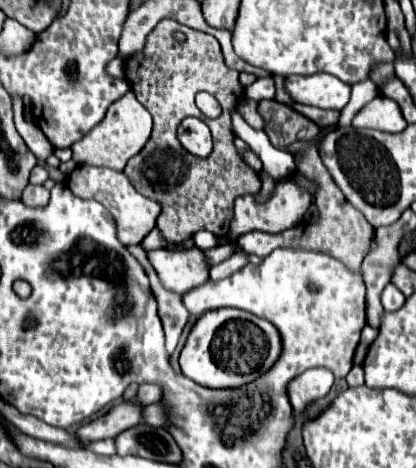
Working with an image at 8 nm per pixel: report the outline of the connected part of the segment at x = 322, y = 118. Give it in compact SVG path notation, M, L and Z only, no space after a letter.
M291 105L295 111L303 113L305 117L309 117L311 121L315 121L319 127L329 127L329 125L337 125L339 121L339 111L335 109L319 109L319 107L309 107L309 105Z

